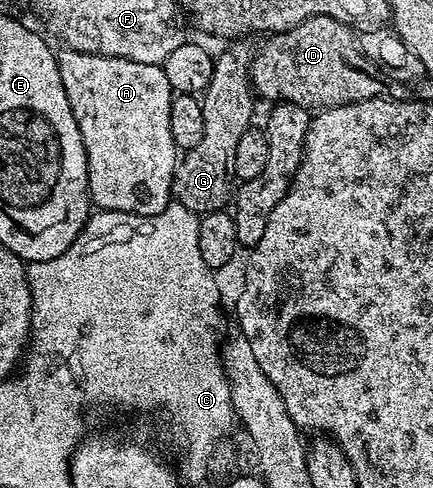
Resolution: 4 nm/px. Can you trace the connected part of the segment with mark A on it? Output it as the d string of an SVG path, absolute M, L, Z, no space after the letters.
M70 49L58 52L61 85L69 97L73 117L81 129L81 141L87 154L87 191L100 211L124 211L131 214L161 213L172 202L171 182L177 166L177 148L169 133L169 109L173 92L169 77L160 65L141 65L121 57L105 57Z

